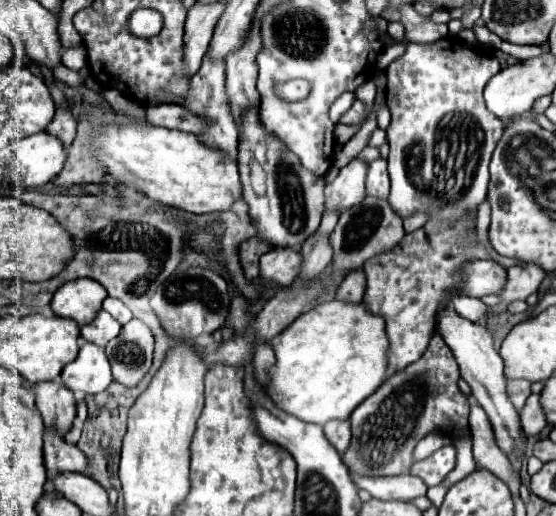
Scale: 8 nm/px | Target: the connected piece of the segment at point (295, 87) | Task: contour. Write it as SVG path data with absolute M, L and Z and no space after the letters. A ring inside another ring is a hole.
M290 80L290 82L284 82L276 88L276 92L286 98L286 100L300 100L300 98L306 98L308 96L308 82L304 80Z

